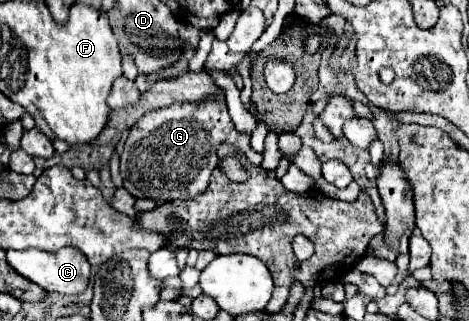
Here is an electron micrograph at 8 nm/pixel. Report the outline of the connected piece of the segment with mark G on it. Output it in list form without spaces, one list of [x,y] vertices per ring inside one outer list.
[[[224,93],[208,103],[176,103],[144,115],[128,133],[120,155],[120,175],[124,189],[136,199],[156,199],[158,203],[196,197],[206,191],[212,169],[218,163],[216,149],[220,143],[234,143],[252,163],[260,165],[262,155],[250,147],[250,135],[240,133],[226,109]]]

